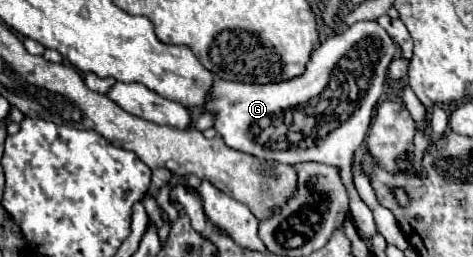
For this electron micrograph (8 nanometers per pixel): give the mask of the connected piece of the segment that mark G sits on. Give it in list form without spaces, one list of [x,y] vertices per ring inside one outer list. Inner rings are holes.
[[[373,20],[355,22],[341,34],[327,36],[311,52],[307,68],[301,76],[279,84],[243,84],[217,78],[213,96],[205,108],[215,112],[215,128],[225,144],[235,150],[281,164],[319,162],[345,170],[347,179],[343,179],[343,183],[350,198],[351,217],[364,235],[371,239],[378,232],[371,210],[361,200],[352,181],[351,164],[353,152],[361,146],[371,126],[373,110],[383,94],[385,70],[395,58],[395,52],[397,46],[385,28]],[[331,74],[335,90],[325,100],[323,92],[331,82]],[[299,104],[309,104],[309,114],[305,114]],[[323,106],[327,106],[327,124],[323,120]],[[321,134],[327,138],[321,138]]]

